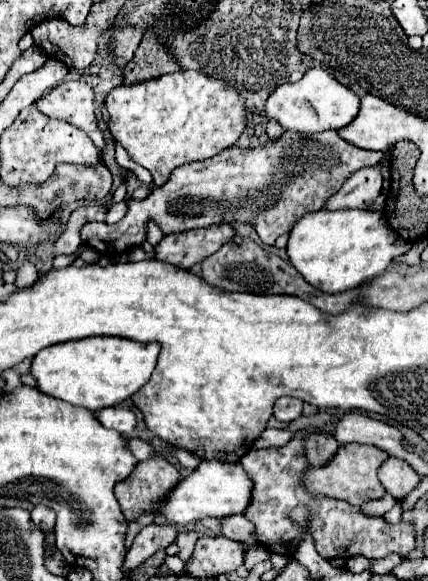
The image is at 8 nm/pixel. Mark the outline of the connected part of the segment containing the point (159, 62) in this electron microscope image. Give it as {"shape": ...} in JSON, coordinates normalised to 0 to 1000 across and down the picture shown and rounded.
{"shape":[[[362,43],[348,46],[357,57],[329,67],[329,77],[315,88],[311,105],[292,119],[292,143],[306,146],[315,139],[343,139],[376,133],[400,122],[418,122],[418,112],[400,102],[400,95],[367,74]]]}

